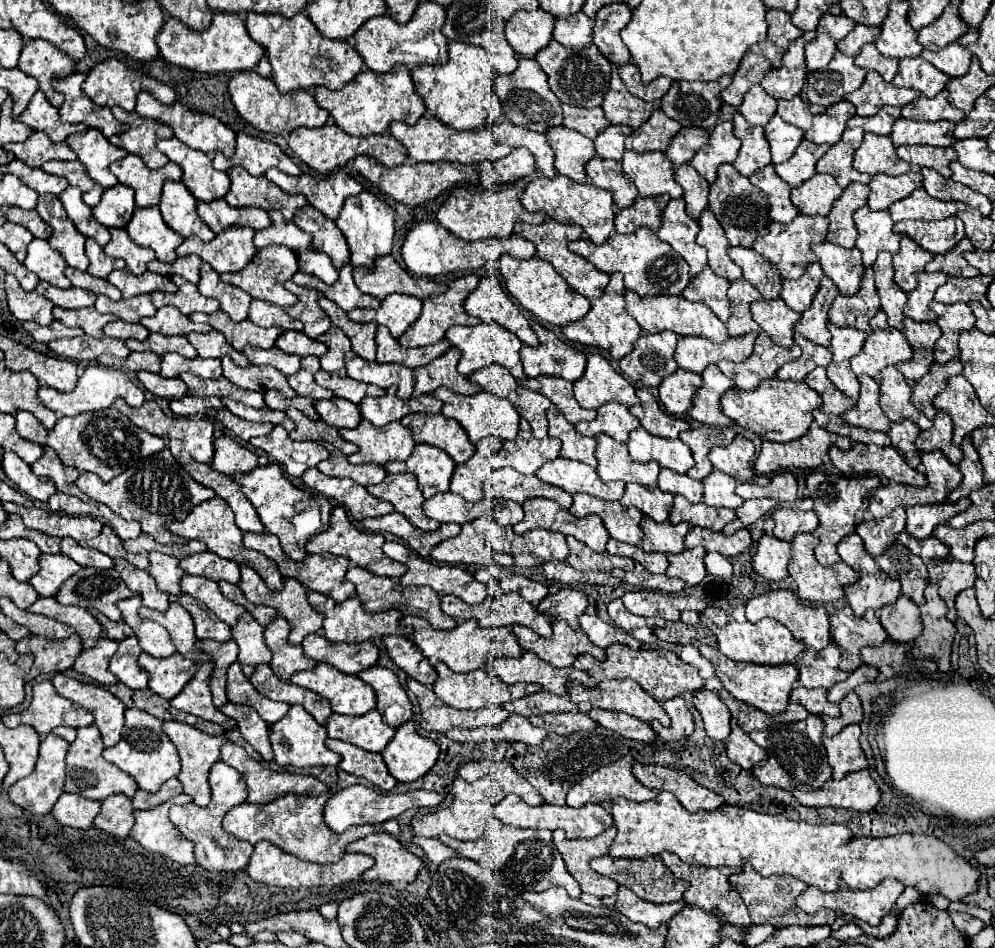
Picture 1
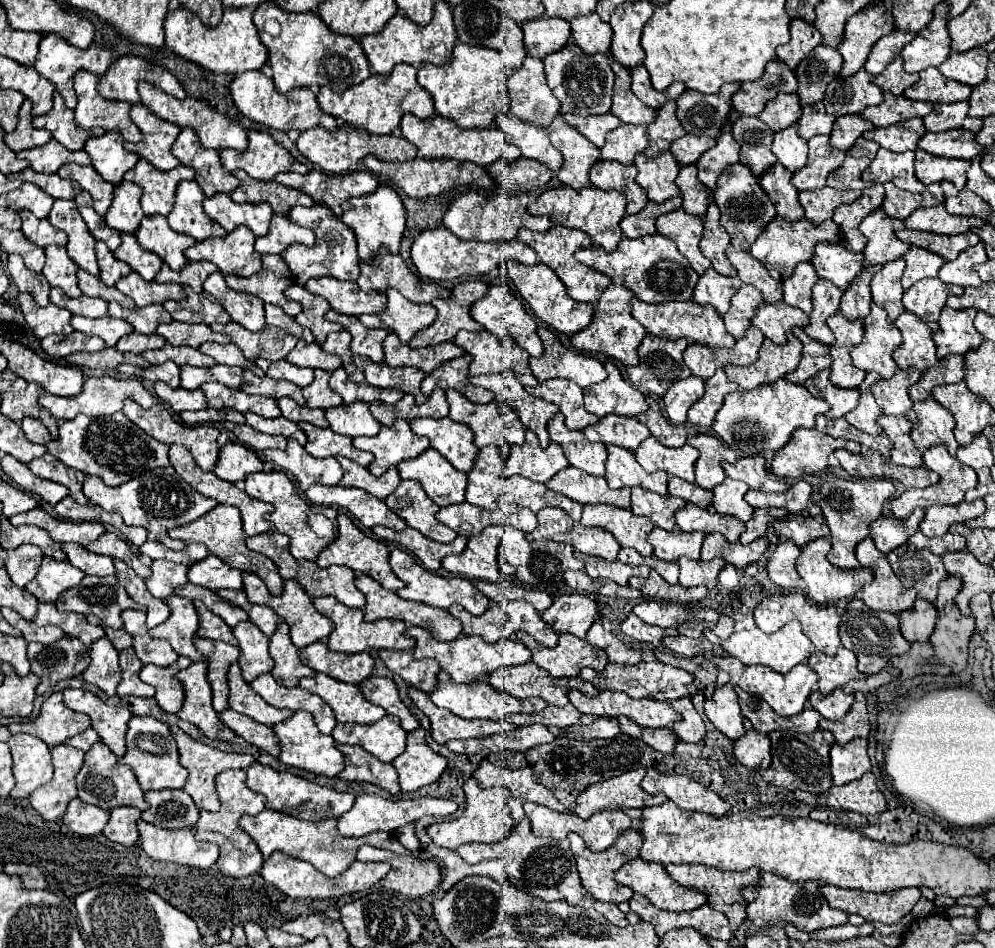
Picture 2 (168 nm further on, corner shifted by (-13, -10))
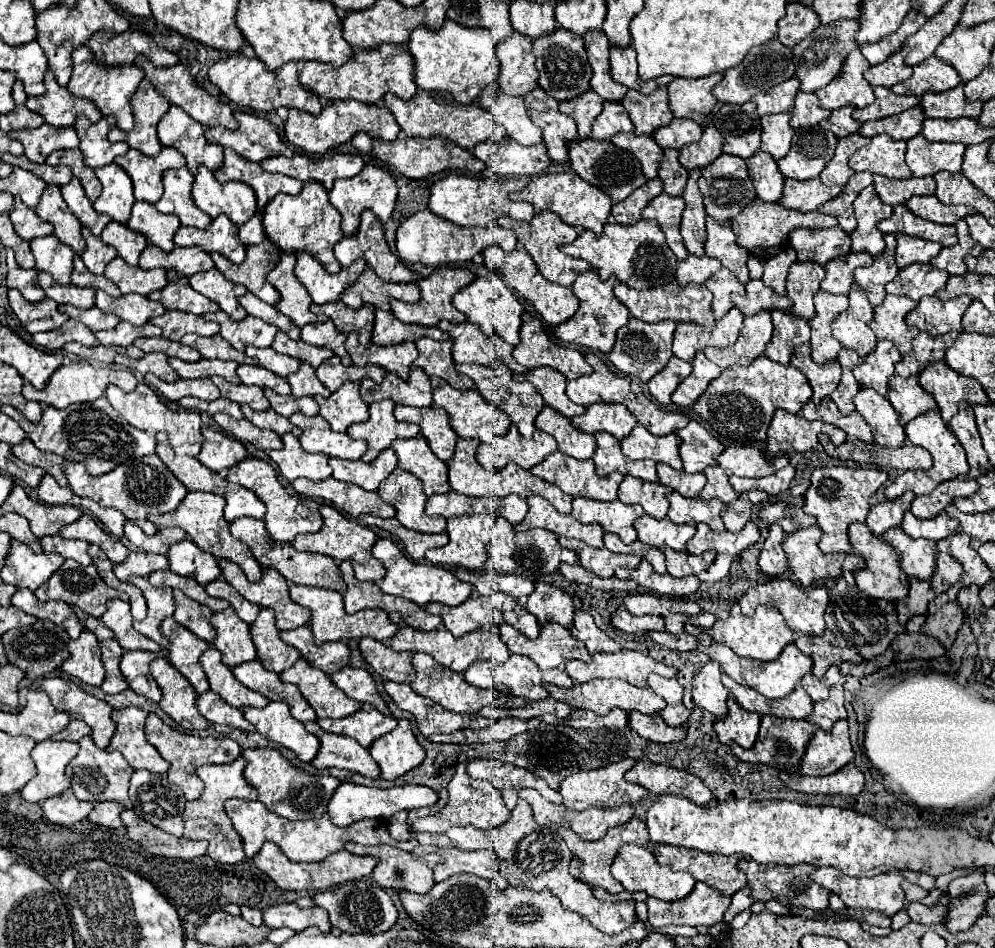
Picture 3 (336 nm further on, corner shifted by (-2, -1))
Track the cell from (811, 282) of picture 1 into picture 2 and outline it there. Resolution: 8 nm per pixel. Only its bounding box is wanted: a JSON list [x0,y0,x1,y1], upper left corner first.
[782,263,818,315]

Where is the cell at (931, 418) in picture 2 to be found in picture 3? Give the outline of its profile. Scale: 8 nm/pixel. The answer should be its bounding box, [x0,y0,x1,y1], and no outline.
[889,376,937,426]

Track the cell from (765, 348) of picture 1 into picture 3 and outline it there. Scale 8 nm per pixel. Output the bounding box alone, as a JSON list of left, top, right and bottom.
[705,312,773,368]

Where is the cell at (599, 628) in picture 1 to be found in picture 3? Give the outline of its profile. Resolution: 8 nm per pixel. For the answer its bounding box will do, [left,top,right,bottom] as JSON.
[571,612,621,654]

